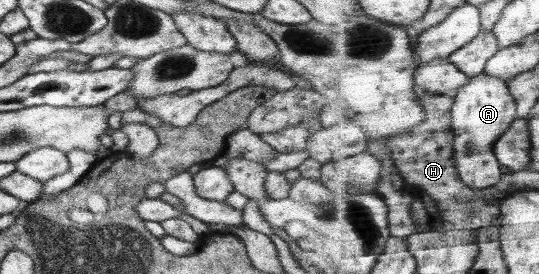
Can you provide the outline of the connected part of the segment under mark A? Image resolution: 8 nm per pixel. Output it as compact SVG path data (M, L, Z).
M486 73L474 77L468 86L458 92L453 108L453 130L457 132L454 141L454 159L462 179L470 187L491 188L505 177L502 162L494 151L496 143L517 121L518 103L510 91L509 84L500 77Z

